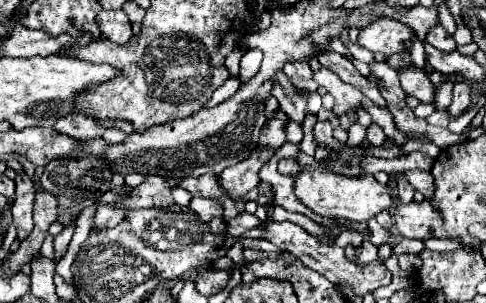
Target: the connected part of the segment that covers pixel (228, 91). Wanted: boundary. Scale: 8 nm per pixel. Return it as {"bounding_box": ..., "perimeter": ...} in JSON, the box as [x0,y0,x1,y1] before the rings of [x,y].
{"bounding_box":[205,76,241,108],"perimeter":[[[231,76],[223,86],[219,86],[219,88],[213,92],[213,96],[211,96],[211,98],[209,98],[209,102],[205,104],[205,108],[217,106],[217,104],[219,104],[219,102],[223,102],[225,98],[231,98],[231,94],[239,88],[239,84],[241,84],[239,76]]]}

